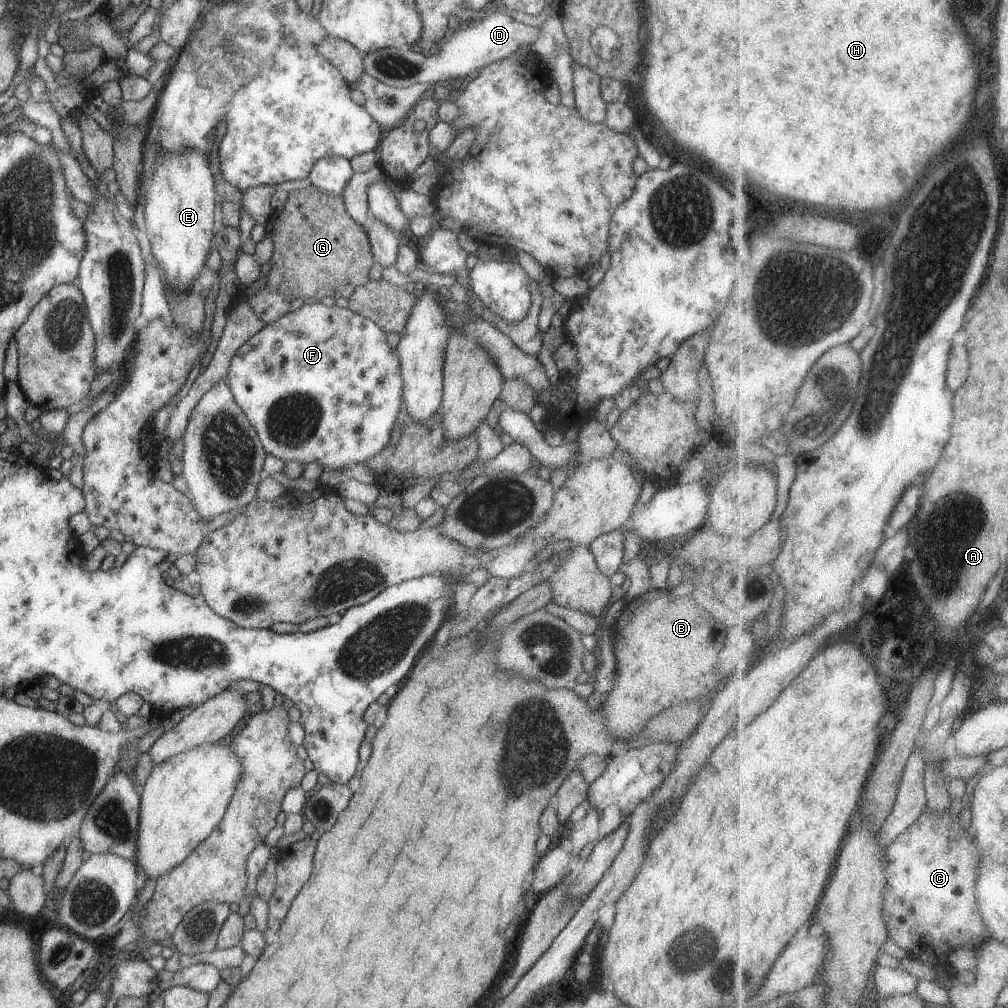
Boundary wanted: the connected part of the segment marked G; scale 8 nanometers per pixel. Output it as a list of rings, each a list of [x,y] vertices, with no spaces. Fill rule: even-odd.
[[[311,186],[305,189],[294,189],[289,192],[284,209],[274,212],[266,224],[268,232],[275,236],[275,252],[272,253],[272,268],[268,274],[268,285],[274,285],[285,292],[289,301],[296,298],[314,298],[320,302],[322,298],[348,299],[357,286],[367,283],[368,272],[376,261],[371,244],[364,227],[350,218],[346,212],[343,196],[331,195]]]

